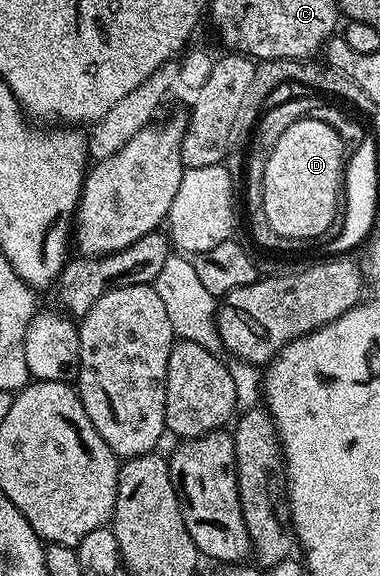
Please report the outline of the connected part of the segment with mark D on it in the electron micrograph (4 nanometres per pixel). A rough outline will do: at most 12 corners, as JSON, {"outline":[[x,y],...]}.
{"outline":[[305,117],[263,173],[275,233],[317,238],[339,218],[345,142]]}

